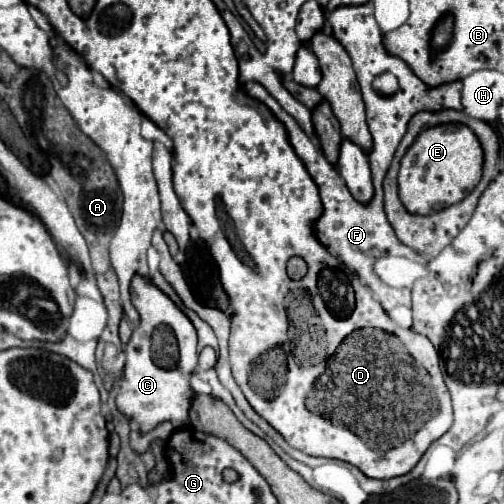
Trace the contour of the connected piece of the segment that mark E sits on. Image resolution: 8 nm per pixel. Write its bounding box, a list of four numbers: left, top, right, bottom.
[399,124,483,212]

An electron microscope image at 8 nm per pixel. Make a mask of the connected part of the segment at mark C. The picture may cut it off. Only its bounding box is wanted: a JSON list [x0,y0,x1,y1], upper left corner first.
[117,276,197,434]

